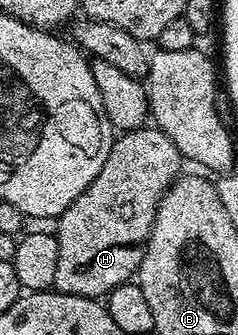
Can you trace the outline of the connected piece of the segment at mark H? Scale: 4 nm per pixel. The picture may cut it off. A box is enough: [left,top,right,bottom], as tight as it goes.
[53,127,183,299]

